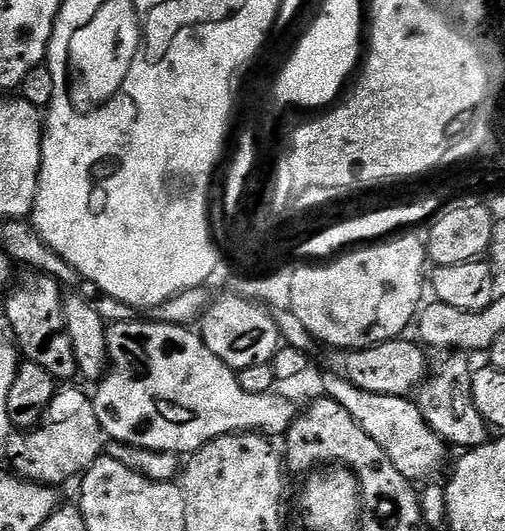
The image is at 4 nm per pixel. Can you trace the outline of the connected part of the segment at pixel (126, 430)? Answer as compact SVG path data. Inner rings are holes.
M137 318L132 321L124 321L122 323L111 323L109 325L106 341L108 342L108 354L110 355L110 366L104 379L97 385L98 393L93 393L92 399L96 412L96 418L102 431L109 437L111 441L118 441L122 444L133 445L135 449L146 449L154 452L166 452L183 454L193 454L199 448L203 448L208 442L212 442L221 436L227 436L233 432L257 432L259 434L271 434L270 432L285 433L289 428L296 415L296 407L290 400L278 396L274 392L265 392L264 394L248 394L248 390L244 390L244 386L240 386L238 374L235 369L230 368L224 362L220 362L220 358L216 358L216 354L212 354L212 350L208 350L208 346L202 340L201 335L197 331L192 331L189 327L174 324L160 324L151 322L146 318Z

